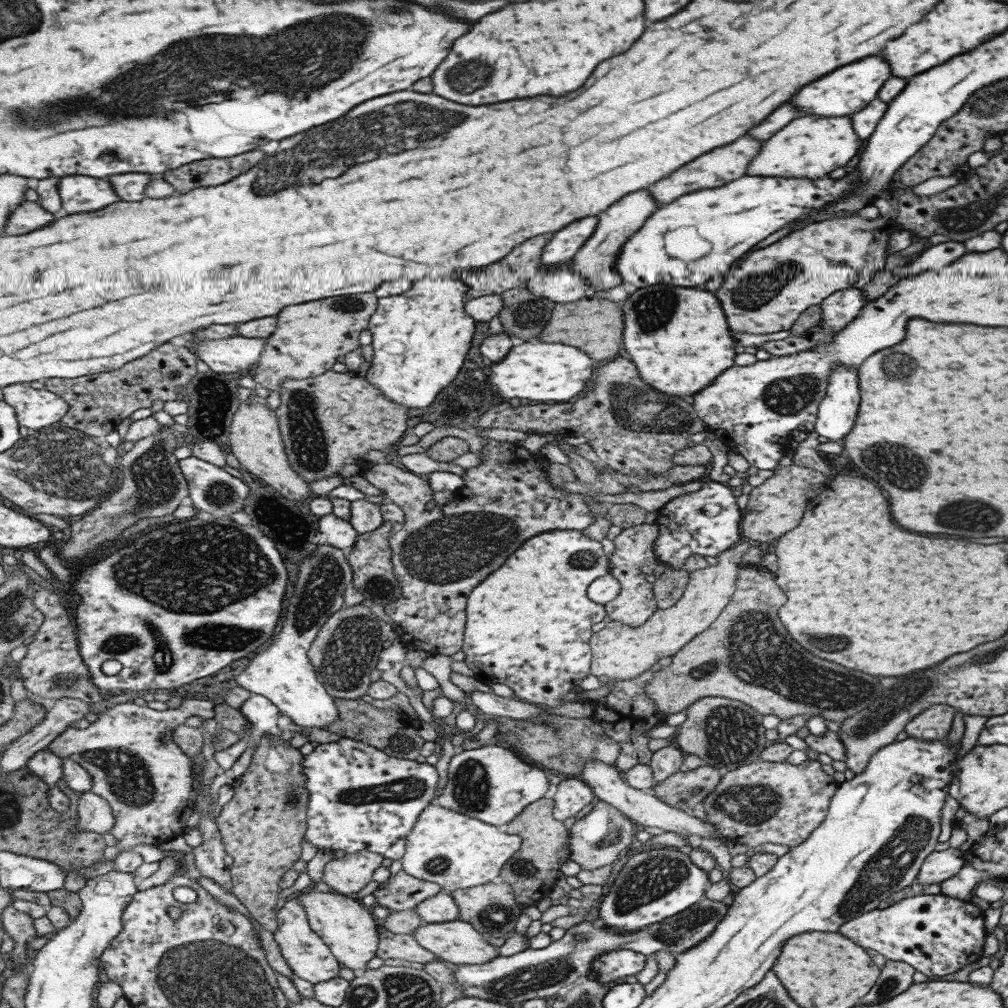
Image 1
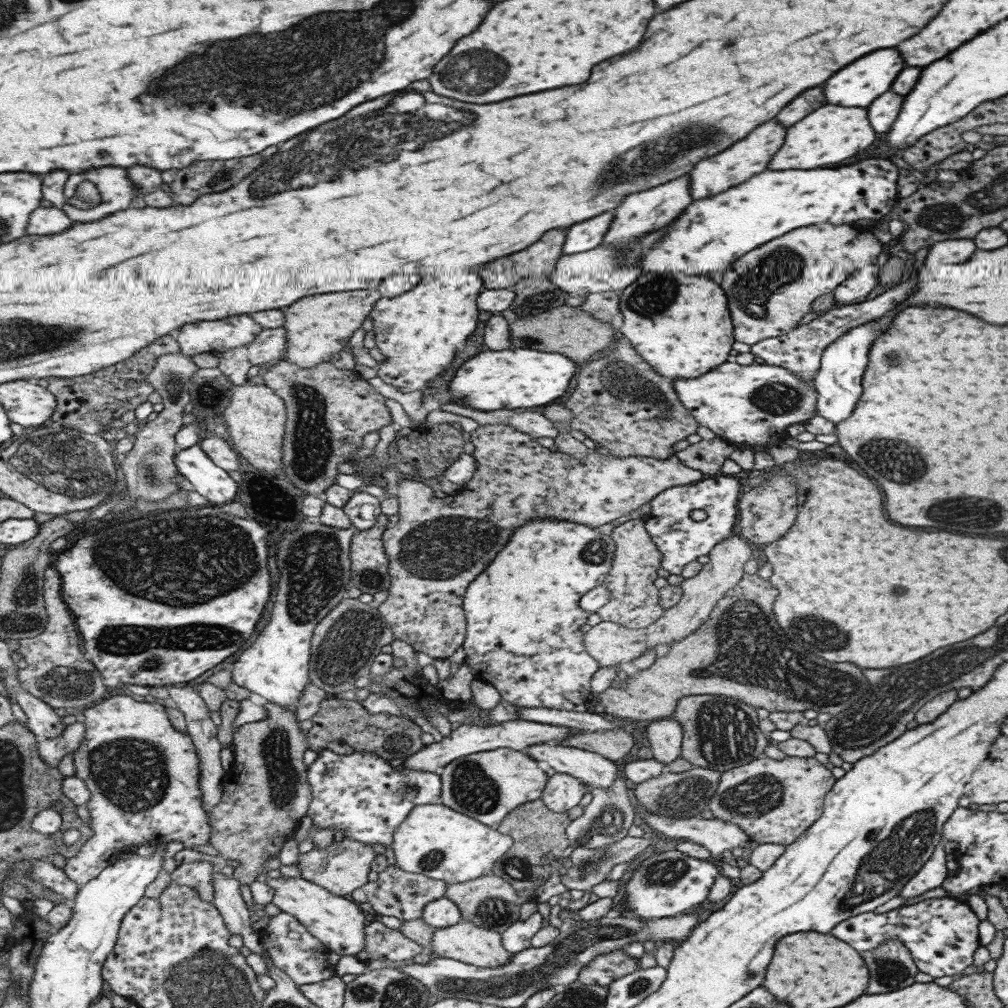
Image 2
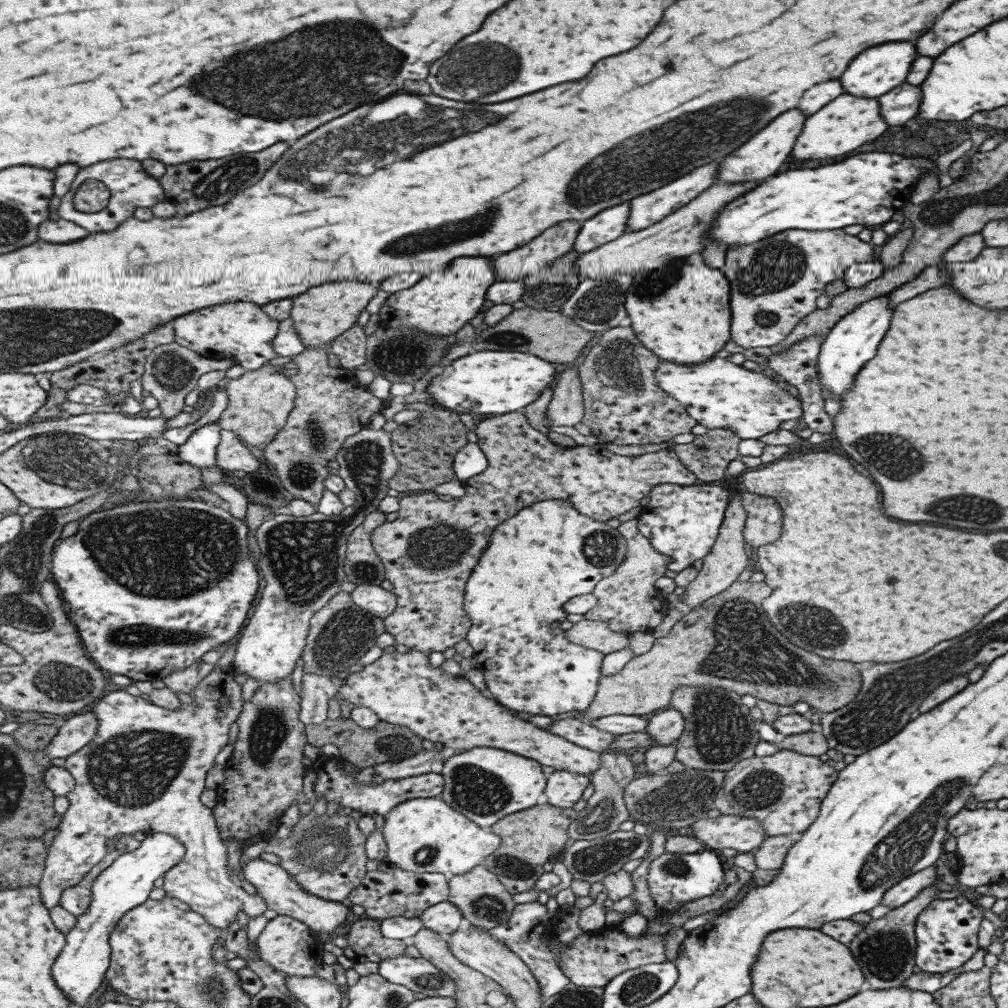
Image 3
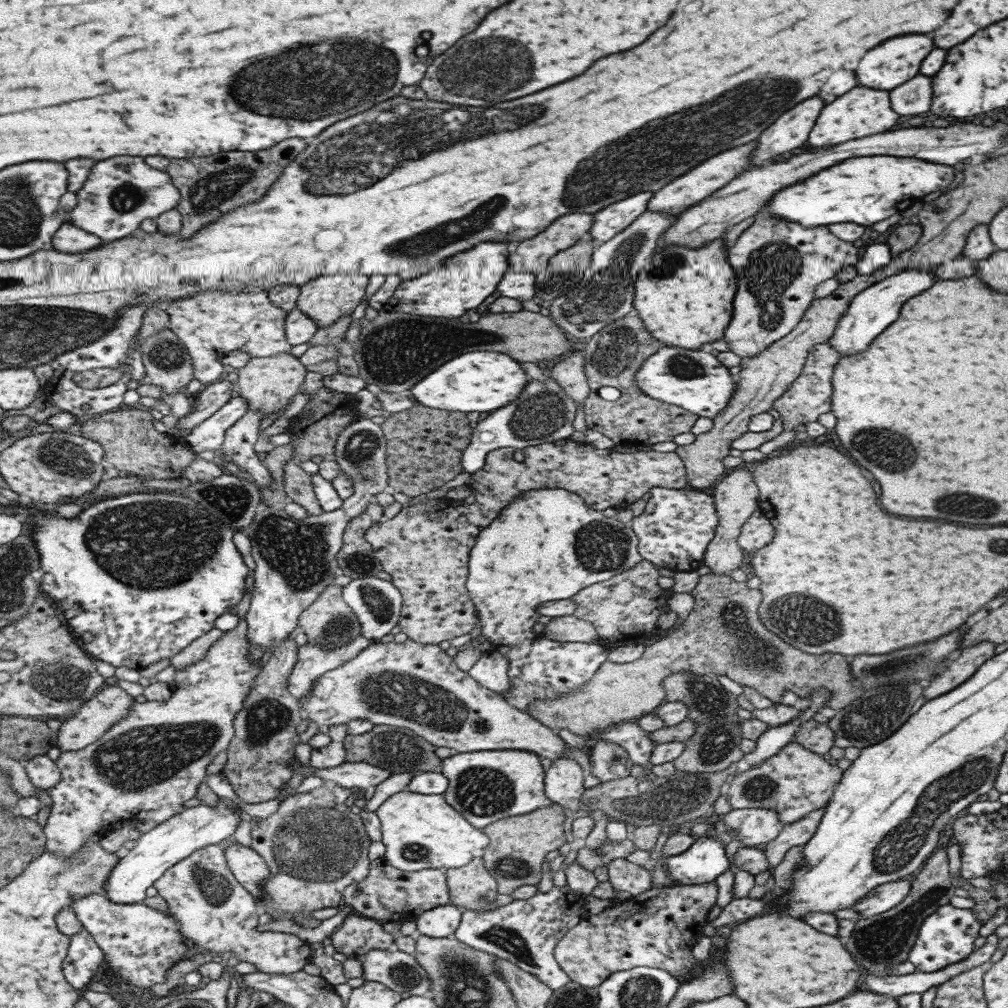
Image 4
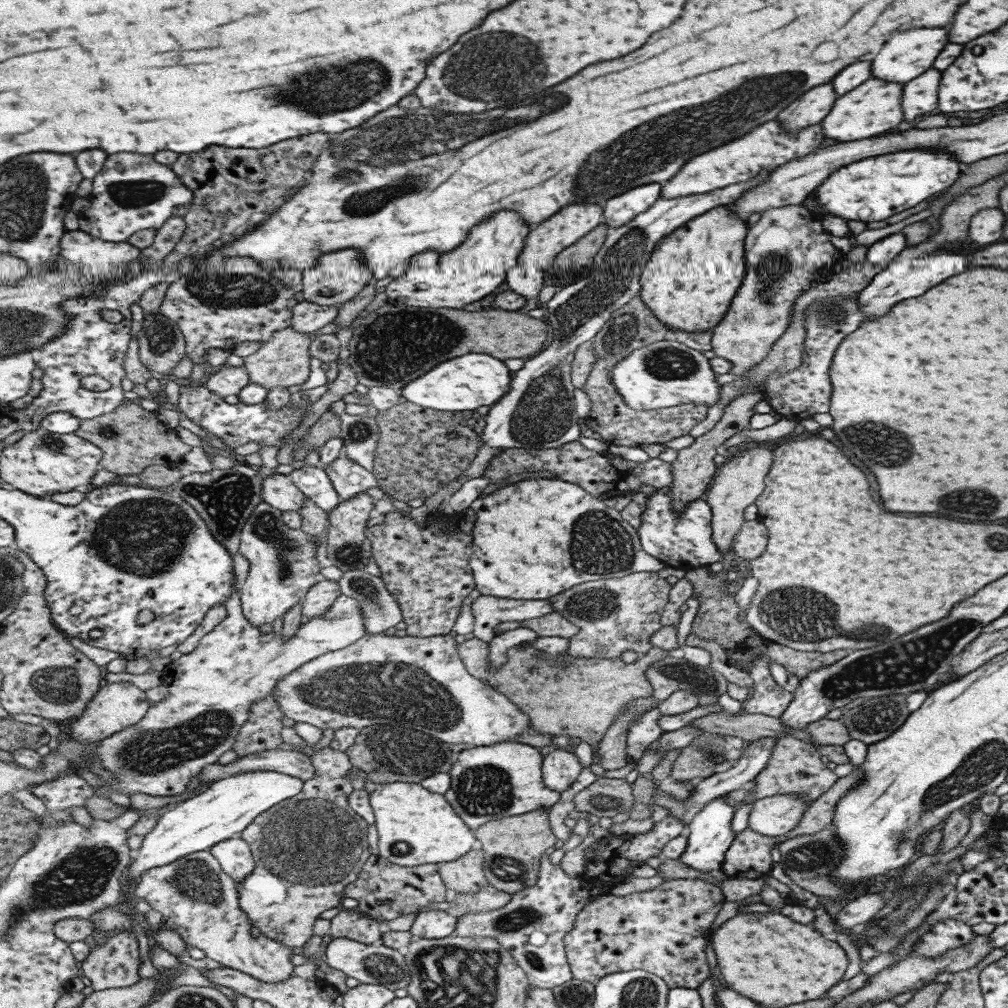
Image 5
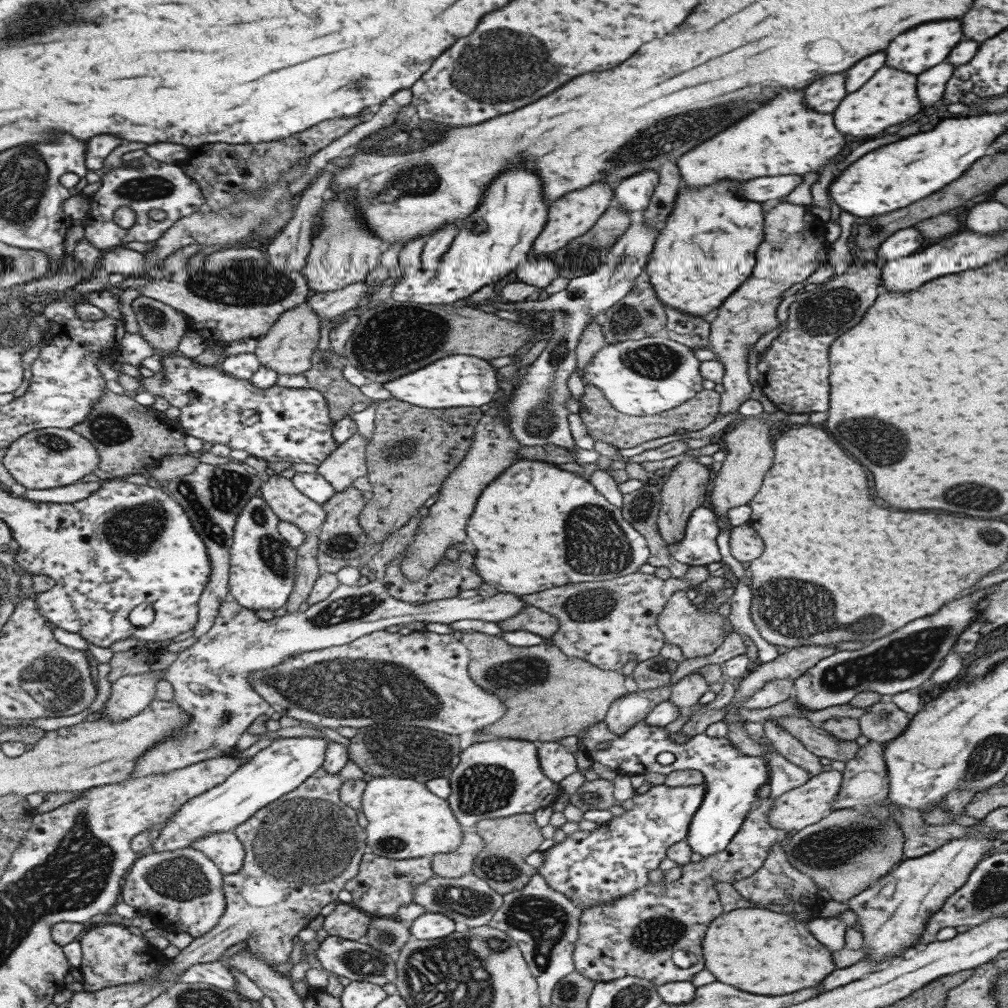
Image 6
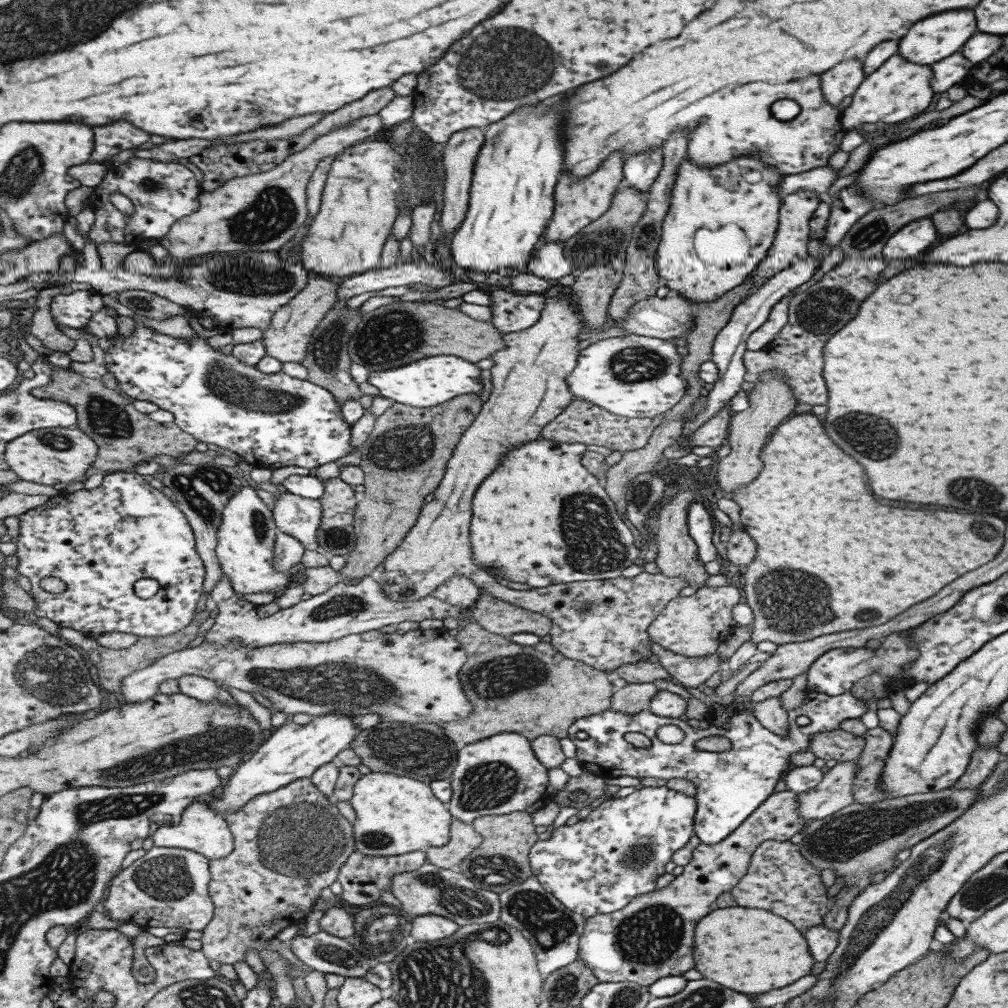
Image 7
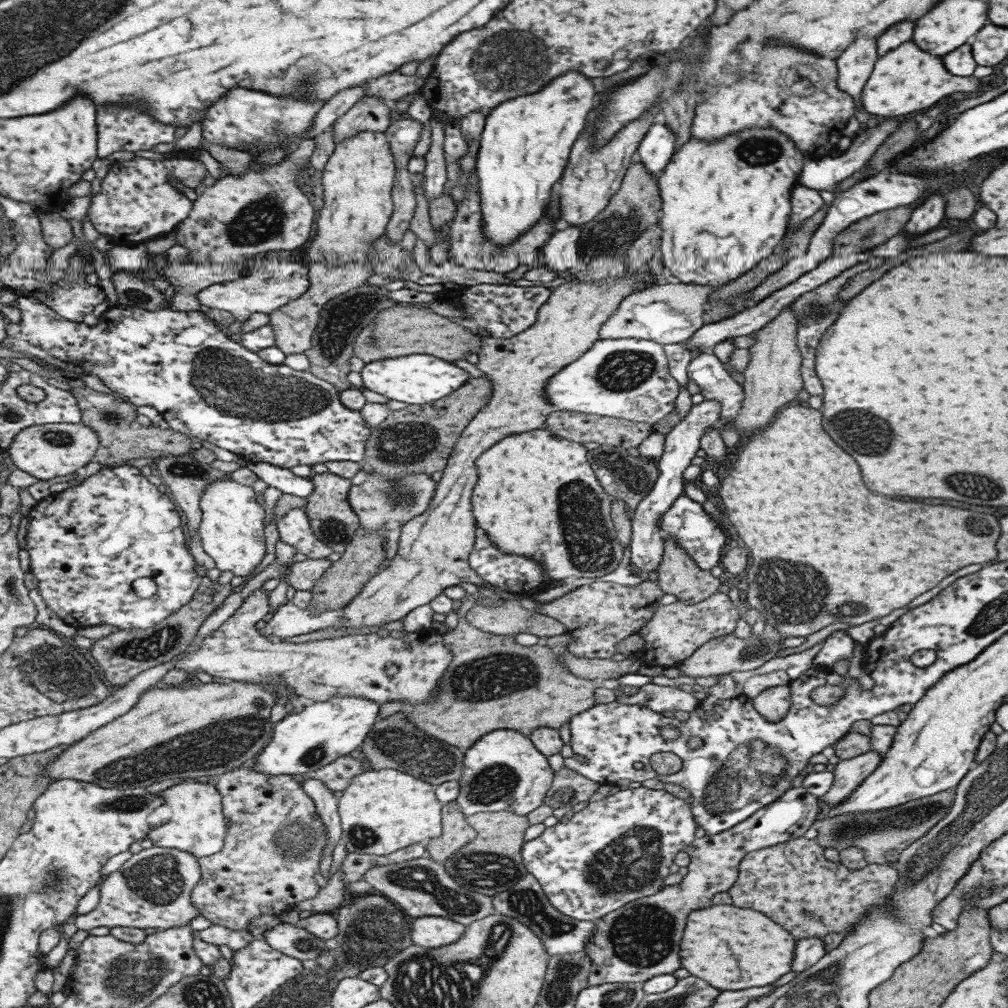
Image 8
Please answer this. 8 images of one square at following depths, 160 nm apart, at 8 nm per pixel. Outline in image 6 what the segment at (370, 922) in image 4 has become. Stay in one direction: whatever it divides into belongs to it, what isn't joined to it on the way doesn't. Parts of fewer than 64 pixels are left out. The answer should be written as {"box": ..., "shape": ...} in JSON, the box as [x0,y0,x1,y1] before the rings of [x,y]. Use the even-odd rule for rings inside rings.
{"box":[321,902,369,941],"shape":[[[336,902],[334,909],[323,919],[321,926],[328,936],[357,941],[368,927],[369,915],[350,903]]]}

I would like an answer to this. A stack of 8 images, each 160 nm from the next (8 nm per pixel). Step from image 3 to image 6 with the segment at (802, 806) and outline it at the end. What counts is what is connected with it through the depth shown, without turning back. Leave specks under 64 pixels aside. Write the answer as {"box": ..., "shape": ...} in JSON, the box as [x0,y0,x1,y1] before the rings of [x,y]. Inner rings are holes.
{"box":[762,719,821,778],"shape":[[[771,719],[762,722],[764,735],[776,752],[793,766],[806,770],[810,778],[821,772],[818,758],[811,754],[793,735],[776,725]]]}

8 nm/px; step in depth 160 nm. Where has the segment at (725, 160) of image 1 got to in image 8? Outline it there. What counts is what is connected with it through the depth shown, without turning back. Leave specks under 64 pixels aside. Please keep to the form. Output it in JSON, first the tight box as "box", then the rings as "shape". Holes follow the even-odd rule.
{"box":[834,38,877,98],"shape":[[[857,38],[855,44],[849,44],[834,58],[837,88],[857,98],[872,72],[877,57],[873,38]]]}

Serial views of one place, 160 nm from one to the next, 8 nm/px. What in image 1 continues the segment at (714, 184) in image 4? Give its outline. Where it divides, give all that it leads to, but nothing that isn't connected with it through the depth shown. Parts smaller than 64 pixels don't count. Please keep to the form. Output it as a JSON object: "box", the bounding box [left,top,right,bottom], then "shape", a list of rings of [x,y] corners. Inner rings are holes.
{"box":[572,190,659,296],"shape":[[[647,190],[627,194],[625,198],[617,200],[613,206],[609,206],[605,210],[605,214],[601,212],[597,216],[598,221],[593,234],[588,236],[583,246],[572,256],[572,271],[576,275],[581,275],[585,284],[590,285],[590,290],[588,290],[590,296],[597,290],[607,290],[620,284],[621,280],[614,269],[618,252],[629,237],[643,226],[643,222],[647,220],[649,214],[653,214],[653,210],[657,210],[657,206],[659,206],[649,194],[650,192]]]}

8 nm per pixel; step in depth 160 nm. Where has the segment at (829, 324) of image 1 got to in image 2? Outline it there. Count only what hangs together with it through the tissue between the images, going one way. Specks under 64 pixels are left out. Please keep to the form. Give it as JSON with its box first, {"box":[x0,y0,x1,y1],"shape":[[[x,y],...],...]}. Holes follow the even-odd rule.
{"box":[833,264,878,307],"shape":[[[870,264],[858,268],[854,273],[849,275],[849,278],[840,285],[837,285],[833,290],[833,296],[836,300],[837,307],[841,305],[855,304],[864,301],[875,288],[877,284],[878,264]]]}

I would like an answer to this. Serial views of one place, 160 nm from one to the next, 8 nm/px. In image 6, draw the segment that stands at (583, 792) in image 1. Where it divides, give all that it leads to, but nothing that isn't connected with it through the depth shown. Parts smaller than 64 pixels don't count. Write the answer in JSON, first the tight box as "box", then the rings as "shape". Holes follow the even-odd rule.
{"box":[536,741,577,783],"shape":[[[557,741],[542,742],[536,754],[541,772],[553,782],[558,783],[577,770],[573,754]]]}

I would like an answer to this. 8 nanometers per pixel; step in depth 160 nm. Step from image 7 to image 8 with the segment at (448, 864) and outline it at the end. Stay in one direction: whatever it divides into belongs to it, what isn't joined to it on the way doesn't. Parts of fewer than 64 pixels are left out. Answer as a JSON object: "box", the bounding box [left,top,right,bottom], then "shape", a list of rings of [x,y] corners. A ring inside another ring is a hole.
{"box":[425,801,475,863],"shape":[[[449,801],[442,805],[440,810],[442,833],[437,838],[429,839],[425,844],[427,856],[437,863],[442,863],[455,854],[456,850],[473,840],[475,836],[467,817],[460,810],[450,807],[454,804],[454,801]]]}

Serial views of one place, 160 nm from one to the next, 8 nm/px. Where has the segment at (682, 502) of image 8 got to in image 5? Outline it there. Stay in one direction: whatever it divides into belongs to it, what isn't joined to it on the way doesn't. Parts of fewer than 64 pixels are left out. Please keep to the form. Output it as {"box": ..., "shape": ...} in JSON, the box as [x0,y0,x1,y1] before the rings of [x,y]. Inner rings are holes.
{"box":[636,490,723,571],"shape":[[[656,490],[647,498],[645,511],[641,513],[641,523],[636,529],[641,551],[658,559],[664,566],[683,571],[721,562],[723,559],[711,542],[711,518],[709,506],[703,499],[689,502],[683,511],[675,513],[669,508],[664,490]]]}

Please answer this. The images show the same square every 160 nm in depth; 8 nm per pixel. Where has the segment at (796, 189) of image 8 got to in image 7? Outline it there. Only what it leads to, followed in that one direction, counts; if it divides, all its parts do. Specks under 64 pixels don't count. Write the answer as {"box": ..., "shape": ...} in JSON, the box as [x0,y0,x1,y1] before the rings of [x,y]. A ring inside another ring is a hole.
{"box":[748,190,818,293],"shape":[[[808,190],[795,191],[782,197],[773,242],[767,249],[766,255],[748,276],[752,284],[750,293],[759,285],[765,284],[771,275],[790,267],[797,259],[802,259],[809,254],[809,219],[813,218],[813,211],[817,208],[818,202],[818,194]]]}

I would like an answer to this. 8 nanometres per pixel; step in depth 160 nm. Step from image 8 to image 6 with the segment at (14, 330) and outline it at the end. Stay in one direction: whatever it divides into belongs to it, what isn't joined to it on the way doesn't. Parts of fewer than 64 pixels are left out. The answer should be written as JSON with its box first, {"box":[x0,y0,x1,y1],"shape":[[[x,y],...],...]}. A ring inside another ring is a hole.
{"box":[139,354,338,464],"shape":[[[181,354],[159,355],[161,364],[160,374],[152,377],[139,377],[139,389],[154,396],[162,396],[169,406],[180,410],[178,419],[182,429],[202,442],[209,444],[225,444],[230,450],[245,450],[250,456],[261,458],[267,462],[305,462],[318,464],[338,445],[332,437],[332,422],[328,413],[326,400],[318,390],[309,388],[285,388],[271,385],[260,389],[249,380],[235,378],[222,371],[217,365],[202,366],[193,359]],[[189,392],[197,392],[196,397],[190,398]]]}

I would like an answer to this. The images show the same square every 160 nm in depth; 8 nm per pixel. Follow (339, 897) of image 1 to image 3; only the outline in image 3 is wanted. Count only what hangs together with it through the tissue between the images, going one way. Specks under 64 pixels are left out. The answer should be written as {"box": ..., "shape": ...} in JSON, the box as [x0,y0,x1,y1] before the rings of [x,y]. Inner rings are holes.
{"box":[240,857,353,949],"shape":[[[259,857],[251,858],[240,866],[242,878],[247,880],[250,886],[255,888],[256,893],[264,900],[264,903],[277,914],[291,916],[299,922],[308,926],[313,934],[320,934],[321,939],[332,934],[334,929],[334,939],[330,942],[331,946],[343,949],[346,945],[347,926],[353,919],[349,911],[349,905],[344,902],[333,902],[317,898],[303,890],[279,865],[271,864]]]}

